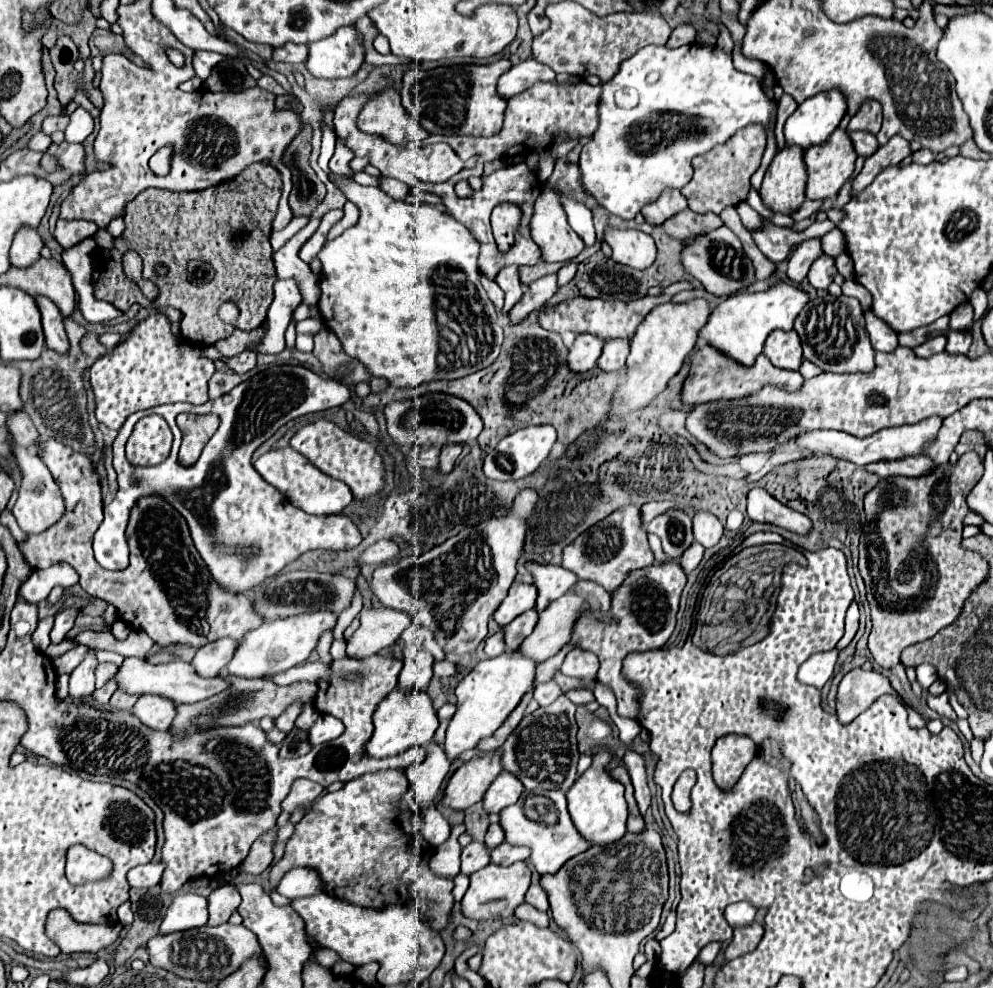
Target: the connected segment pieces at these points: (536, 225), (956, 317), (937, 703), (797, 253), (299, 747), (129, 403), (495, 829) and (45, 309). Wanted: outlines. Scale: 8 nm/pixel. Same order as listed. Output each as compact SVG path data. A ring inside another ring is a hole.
M542 182L542 192L540 192L538 200L536 200L534 210L536 210L536 214L534 214L532 222L530 222L530 230L532 230L534 242L542 248L542 258L546 262L558 262L558 260L568 262L568 260L576 258L584 250L584 240L568 224L560 194L556 190L552 190L550 186L546 186L546 182Z
M969 302L959 305L950 314L950 328L965 330L973 326L973 308Z
M944 692L944 694L940 694L940 696L930 696L930 694L928 694L926 704L928 704L934 712L938 712L940 716L950 718L952 722L956 720L956 712L954 712L954 708L950 706L950 700L948 700L948 694L946 694L946 692Z
M810 238L810 240L804 240L802 244L798 244L798 248L794 250L794 254L788 262L788 278L792 282L800 284L806 278L812 262L822 254L824 254L824 250L822 250L820 238Z
M292 728L280 744L280 758L296 758L308 754L308 732Z
M156 312L140 320L112 352L100 356L90 366L90 386L96 402L96 418L112 430L138 412L160 404L187 402L202 405L208 401L208 382L216 366L202 354L202 348L190 346L174 336L172 322L166 314Z
M490 824L490 826L488 826L488 832L486 832L486 838L484 838L486 848L492 850L492 848L496 848L496 846L502 844L502 842L504 842L504 832L502 832L500 824Z
M34 296L38 310L42 314L42 328L44 328L44 338L46 346L56 350L56 352L66 352L68 350L68 338L62 326L64 316L58 312L58 306L48 298L48 296Z

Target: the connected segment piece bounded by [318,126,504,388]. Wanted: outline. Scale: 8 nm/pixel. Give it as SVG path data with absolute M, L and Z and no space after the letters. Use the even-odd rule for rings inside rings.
M324 128L320 166L342 194L360 208L358 222L342 232L332 242L326 242L318 258L322 260L322 296L318 300L324 324L338 336L348 356L360 360L372 376L384 376L392 386L416 388L430 380L454 380L474 370L490 366L502 346L502 326L496 306L490 302L486 290L478 282L478 242L476 238L454 220L428 204L410 204L394 200L376 186L362 186L348 176L336 176L328 170L330 154L334 152L334 132ZM440 352L452 354L452 362L440 366Z

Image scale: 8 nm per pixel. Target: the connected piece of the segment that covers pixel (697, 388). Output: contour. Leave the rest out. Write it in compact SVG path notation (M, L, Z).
M704 346L698 350L698 354L692 360L692 372L690 378L684 382L682 388L682 400L686 404L702 404L702 402L718 402L718 400L738 400L748 398L762 390L764 386L782 388L786 392L798 392L804 384L804 378L796 370L782 370L772 366L772 362L760 354L752 366L744 366L730 358L728 354L716 350L714 346Z

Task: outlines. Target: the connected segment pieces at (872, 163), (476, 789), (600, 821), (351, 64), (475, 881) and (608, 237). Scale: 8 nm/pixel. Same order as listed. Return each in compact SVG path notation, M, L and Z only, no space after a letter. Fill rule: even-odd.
M898 136L890 138L884 146L880 146L872 156L866 158L862 172L860 172L860 174L854 178L854 182L852 182L852 188L854 188L854 190L852 190L852 198L854 198L858 192L862 192L882 170L900 164L900 162L902 162L906 156L910 156L910 154L912 154L912 150L910 150L910 146L908 146L908 140L898 138Z
M496 750L488 752L482 758L472 758L450 776L440 800L442 806L450 810L466 810L468 806L480 802L486 788L500 772L502 766Z
M598 750L592 758L592 766L572 784L566 792L568 812L570 818L584 840L592 846L608 846L618 842L626 834L626 818L628 818L628 804L624 798L624 788L616 780L610 778L606 764L610 762L612 754L608 750Z
M354 26L336 30L330 38L310 42L306 70L314 78L334 80L350 78L364 62L364 48L360 46Z
M514 862L510 866L488 864L486 868L470 874L470 886L460 902L462 914L466 918L484 922L484 920L504 920L514 916L514 910L524 904L524 894L530 886L530 870L526 862Z
M606 226L604 240L612 248L612 258L626 266L644 270L656 258L654 238L642 230L636 228L620 230L614 226Z

